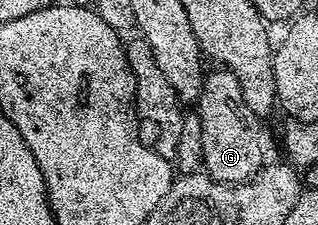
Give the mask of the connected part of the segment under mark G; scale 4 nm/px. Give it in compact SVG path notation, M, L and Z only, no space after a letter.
M225 69L207 70L198 95L196 113L204 129L205 174L222 183L248 182L264 164L262 158L262 127L260 117L244 105L240 83Z

